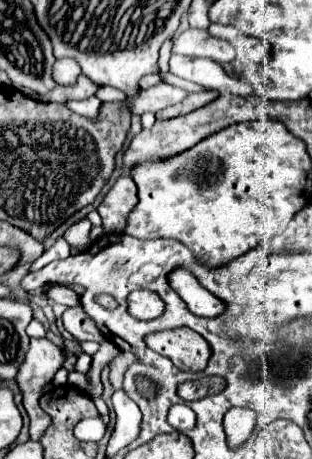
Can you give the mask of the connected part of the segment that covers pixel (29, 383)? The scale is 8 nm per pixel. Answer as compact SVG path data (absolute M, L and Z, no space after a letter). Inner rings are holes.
M33 338L31 348L27 352L25 362L19 368L17 374L17 384L25 396L25 410L31 420L31 440L39 440L45 428L49 426L49 416L39 410L39 398L41 398L41 388L51 382L53 374L63 366L63 350L53 346L47 338Z

